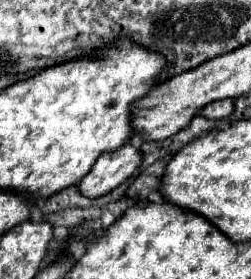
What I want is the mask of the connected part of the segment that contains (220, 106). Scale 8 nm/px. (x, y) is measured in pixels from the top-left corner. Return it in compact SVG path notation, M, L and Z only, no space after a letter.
M227 98L227 100L217 100L217 102L207 104L201 110L201 116L205 116L205 118L227 118L233 114L233 110L235 110L235 100Z

